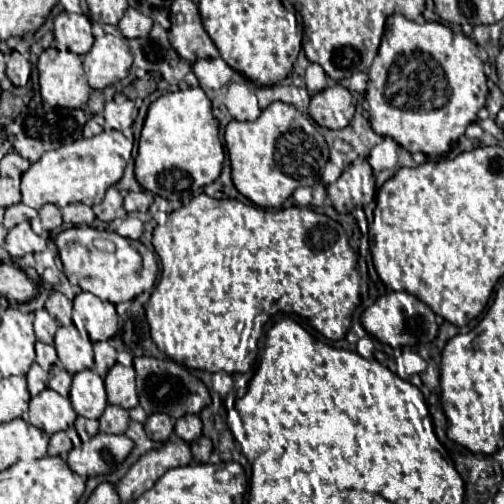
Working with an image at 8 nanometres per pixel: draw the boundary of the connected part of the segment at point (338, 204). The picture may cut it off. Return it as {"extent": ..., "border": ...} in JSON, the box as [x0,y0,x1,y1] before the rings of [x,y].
{"extent":[327,160,376,214],"border":[[[360,160],[351,164],[335,184],[327,186],[327,196],[339,214],[349,214],[353,208],[374,202],[376,185],[368,161]]]}

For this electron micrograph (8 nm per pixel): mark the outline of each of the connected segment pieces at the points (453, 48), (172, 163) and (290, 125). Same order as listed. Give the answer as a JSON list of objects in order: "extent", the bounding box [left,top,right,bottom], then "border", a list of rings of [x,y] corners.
[{"extent":[365,14,489,156],"border":[[[399,14],[387,18],[387,28],[385,28],[385,34],[383,34],[383,40],[381,40],[381,46],[379,46],[379,54],[377,54],[375,60],[373,60],[373,64],[371,64],[368,77],[365,100],[369,104],[369,122],[371,122],[371,128],[379,136],[393,138],[409,154],[415,154],[415,152],[423,152],[425,156],[441,156],[441,154],[445,154],[451,148],[451,144],[457,142],[465,134],[465,128],[471,122],[477,120],[477,112],[485,106],[485,98],[489,94],[489,90],[487,90],[487,78],[485,78],[484,72],[484,63],[475,54],[474,41],[461,31],[456,29],[455,33],[451,27],[443,26],[439,22],[423,22],[423,24],[417,24],[417,22],[411,22],[411,20],[407,20],[405,16],[399,16]]]},{"extent":[135,88,225,204],"border":[[[201,88],[167,92],[149,106],[135,158],[135,178],[145,190],[165,200],[181,200],[187,204],[219,178],[223,162],[225,152],[219,140],[219,124]]]},{"extent":[225,102,329,208],"border":[[[285,102],[269,104],[259,120],[231,120],[225,128],[225,146],[235,188],[261,208],[279,208],[297,188],[315,186],[329,162],[329,150],[323,136],[317,134],[305,114]]]}]

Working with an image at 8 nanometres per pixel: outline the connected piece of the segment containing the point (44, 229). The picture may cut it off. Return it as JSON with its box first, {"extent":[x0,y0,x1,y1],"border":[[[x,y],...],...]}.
{"extent":[30,204,63,234],"border":[[[45,204],[38,211],[37,218],[31,220],[30,224],[33,231],[37,234],[50,233],[53,228],[59,228],[63,224],[63,220],[61,220],[61,212],[59,212],[57,206]]]}

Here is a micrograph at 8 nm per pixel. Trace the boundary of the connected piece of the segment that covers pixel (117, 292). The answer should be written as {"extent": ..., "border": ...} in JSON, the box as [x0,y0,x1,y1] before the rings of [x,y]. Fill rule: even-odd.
{"extent":[57,228,159,304],"border":[[[69,228],[57,236],[59,256],[63,260],[63,270],[72,284],[81,290],[95,294],[101,300],[119,304],[129,302],[141,292],[151,290],[159,274],[157,258],[141,242],[119,236],[117,232],[105,230],[97,232],[93,228]],[[145,262],[145,280],[141,278],[141,268]]]}

